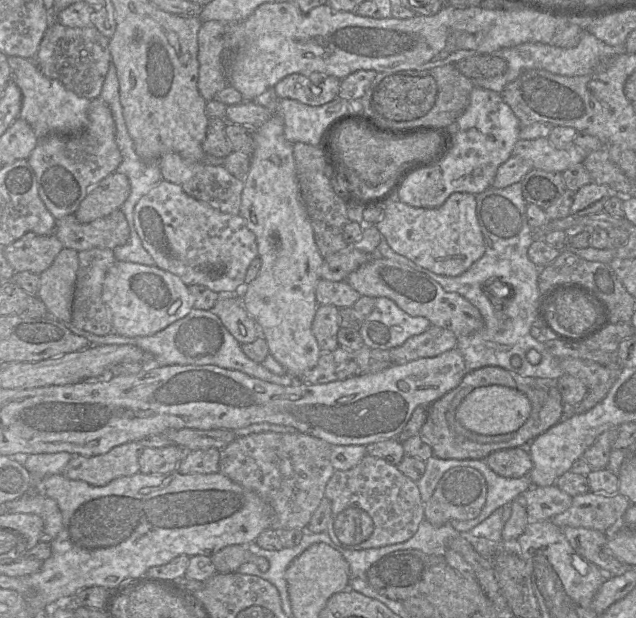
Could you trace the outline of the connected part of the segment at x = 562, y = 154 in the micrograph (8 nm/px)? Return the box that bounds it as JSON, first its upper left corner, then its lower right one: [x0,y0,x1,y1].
[512,137,586,172]

